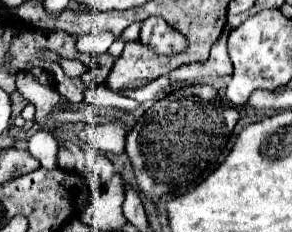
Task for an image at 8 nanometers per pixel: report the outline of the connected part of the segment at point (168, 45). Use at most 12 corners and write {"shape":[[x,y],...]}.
{"shape":[[160,17],[143,21],[139,41],[156,53],[178,53],[184,37]]}

